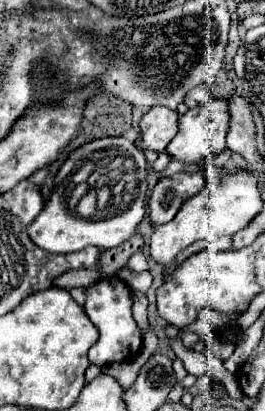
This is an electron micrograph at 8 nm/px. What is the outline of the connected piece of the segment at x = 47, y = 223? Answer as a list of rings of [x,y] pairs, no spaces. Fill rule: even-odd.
[[[125,136],[93,140],[65,160],[55,176],[55,188],[43,212],[29,226],[31,240],[45,252],[69,254],[85,246],[99,246],[103,250],[115,248],[137,234],[137,226],[145,216],[147,192],[147,162],[143,152]],[[73,180],[85,180],[89,190],[95,190],[95,210],[91,216],[73,212]]]

